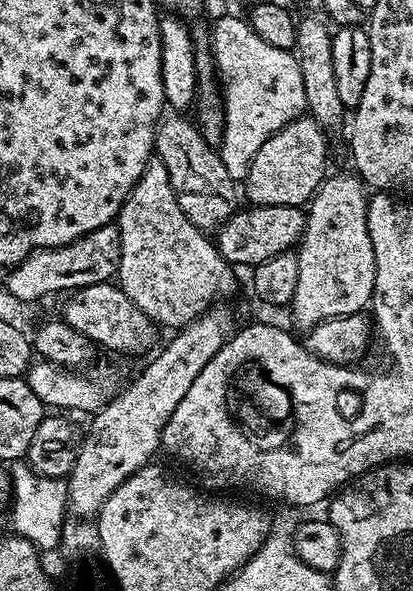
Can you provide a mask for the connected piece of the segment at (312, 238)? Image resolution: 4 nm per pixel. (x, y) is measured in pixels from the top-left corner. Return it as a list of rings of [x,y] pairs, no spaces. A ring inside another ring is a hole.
[[[331,174],[323,179],[322,186],[305,208],[306,232],[301,237],[300,250],[297,252],[300,274],[296,280],[296,293],[288,308],[289,314],[294,314],[295,325],[303,329],[315,327],[317,323],[323,323],[326,319],[359,314],[363,310],[362,306],[365,303],[367,306],[374,297],[376,253],[372,253],[372,237],[368,237],[368,188],[357,174],[349,174]]]

